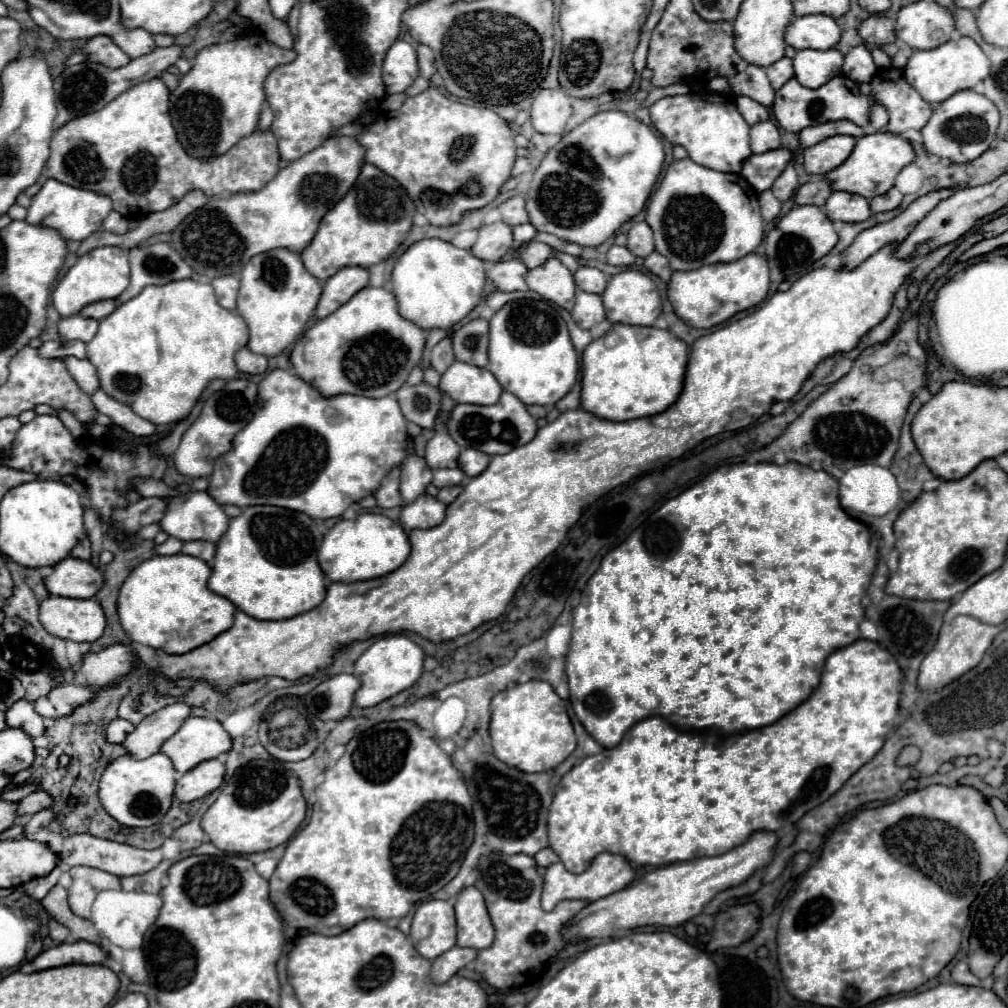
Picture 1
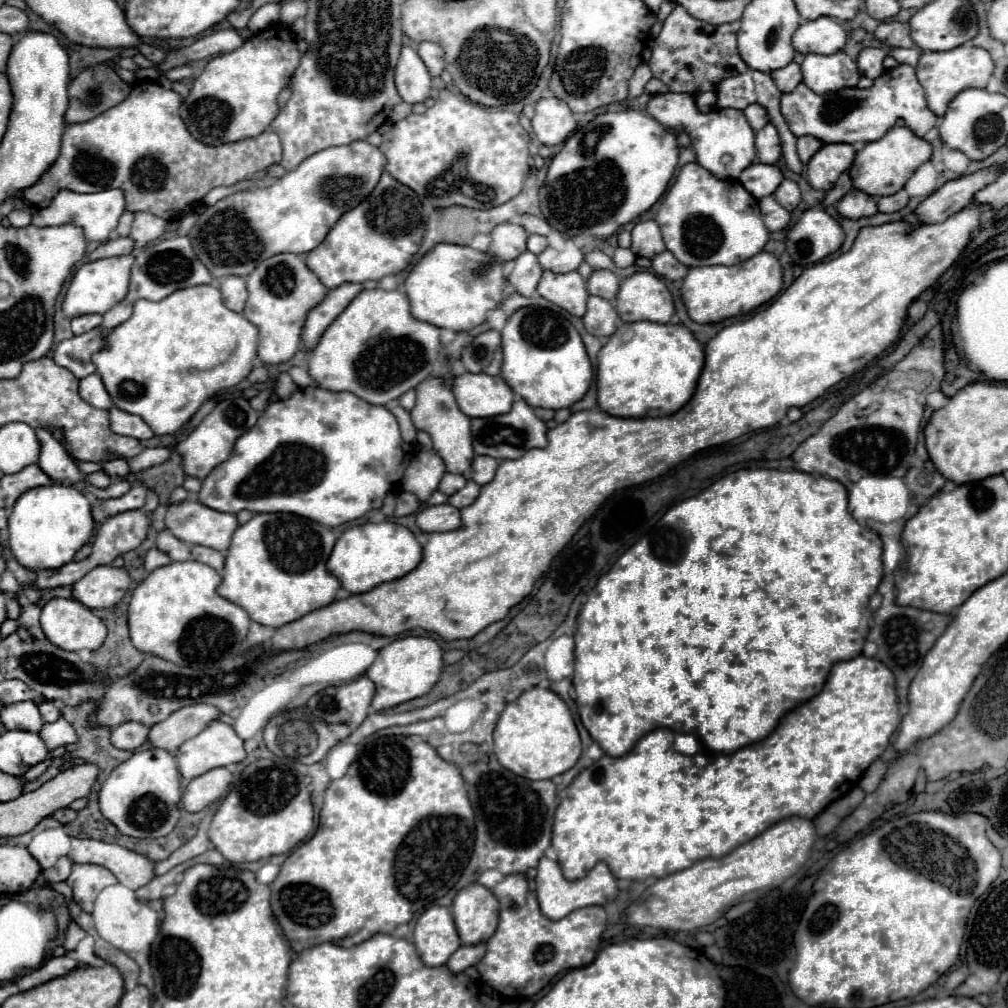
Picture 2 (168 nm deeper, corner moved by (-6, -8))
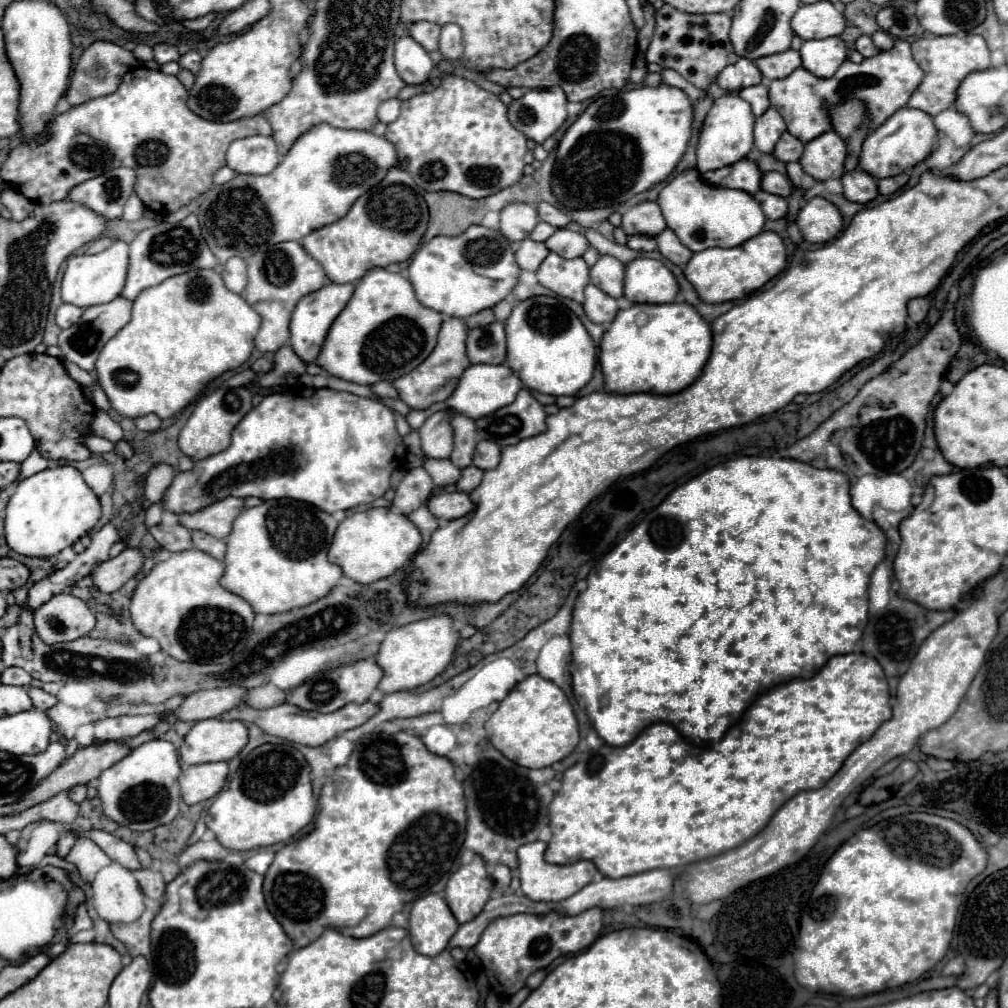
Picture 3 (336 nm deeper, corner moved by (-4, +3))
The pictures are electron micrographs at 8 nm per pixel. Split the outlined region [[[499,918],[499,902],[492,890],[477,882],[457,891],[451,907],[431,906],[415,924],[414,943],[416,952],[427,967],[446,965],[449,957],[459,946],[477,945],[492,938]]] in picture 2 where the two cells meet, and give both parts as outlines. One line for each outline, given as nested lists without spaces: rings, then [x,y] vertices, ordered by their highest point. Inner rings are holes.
[[[473,882],[457,891],[451,909],[462,944],[477,945],[492,938],[499,918],[499,902],[492,890]]]
[[[451,907],[427,908],[415,924],[415,938],[412,943],[427,967],[446,965],[451,954],[462,945]]]

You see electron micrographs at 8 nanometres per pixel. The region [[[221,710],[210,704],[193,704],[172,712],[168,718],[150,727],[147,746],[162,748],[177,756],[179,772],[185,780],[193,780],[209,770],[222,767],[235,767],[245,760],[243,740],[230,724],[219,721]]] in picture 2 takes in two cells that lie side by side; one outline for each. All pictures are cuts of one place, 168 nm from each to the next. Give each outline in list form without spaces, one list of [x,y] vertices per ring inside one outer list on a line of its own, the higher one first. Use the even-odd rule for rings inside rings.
[[[193,704],[172,712],[168,718],[150,727],[147,746],[176,753],[179,746],[194,738],[222,715],[210,704]]]
[[[219,719],[210,722],[203,732],[187,740],[176,750],[174,756],[177,756],[179,772],[185,780],[193,780],[193,778],[197,778],[209,770],[214,770],[214,768],[235,767],[237,766],[235,762],[240,764],[245,760],[246,751],[243,748],[243,740],[237,736],[237,732],[231,728],[230,724],[225,723]]]

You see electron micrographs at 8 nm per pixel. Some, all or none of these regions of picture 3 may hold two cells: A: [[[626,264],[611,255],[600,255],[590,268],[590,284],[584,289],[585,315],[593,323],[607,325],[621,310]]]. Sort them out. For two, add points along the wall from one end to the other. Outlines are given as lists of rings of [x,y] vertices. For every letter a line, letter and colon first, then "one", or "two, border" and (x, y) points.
A: two, border (590, 284), (594, 284), (614, 298), (620, 299)

